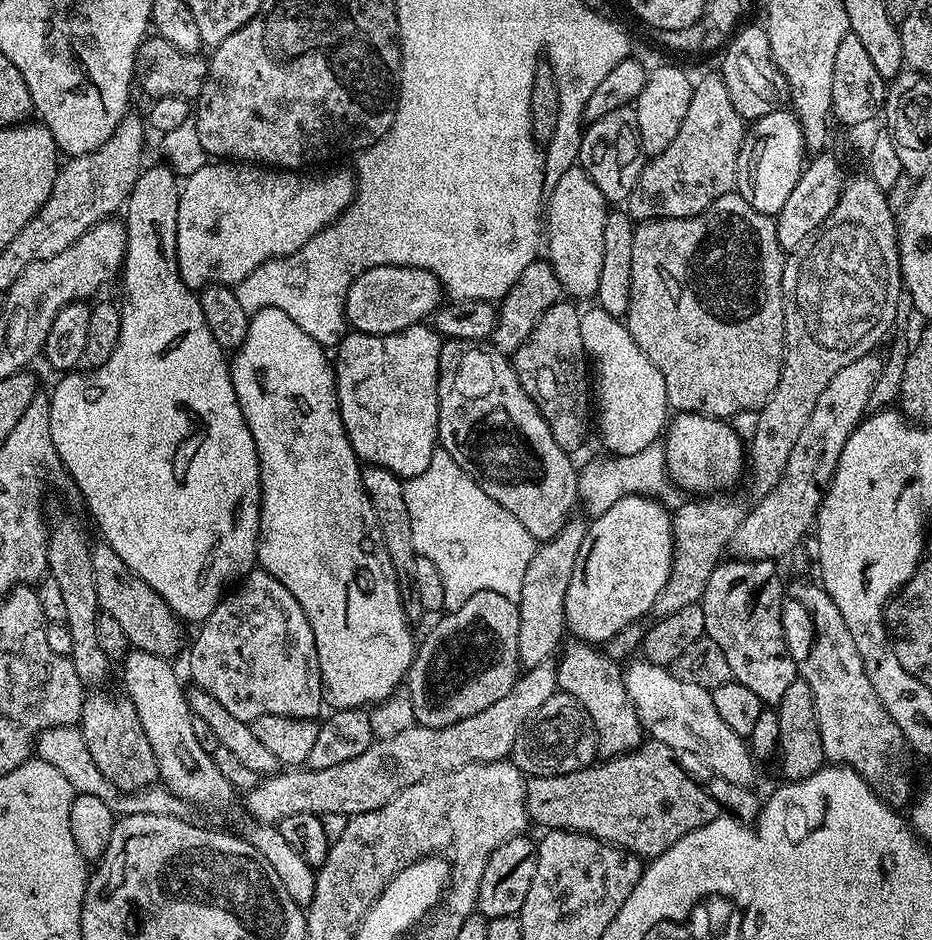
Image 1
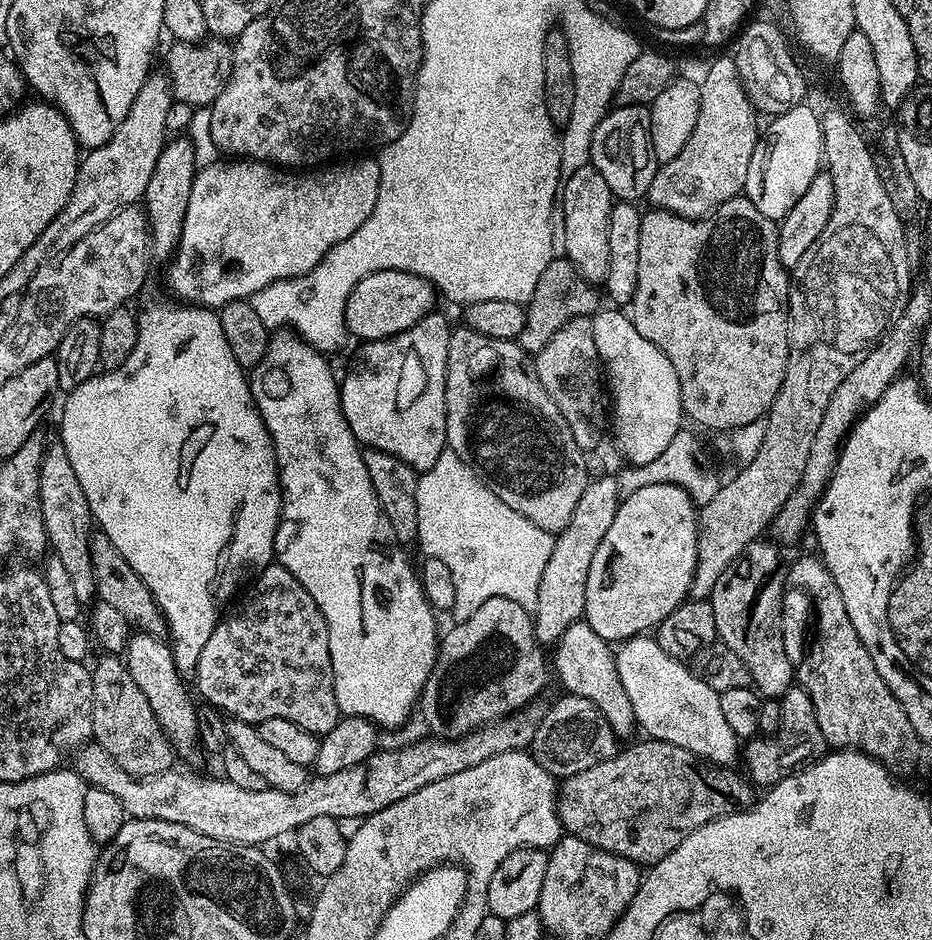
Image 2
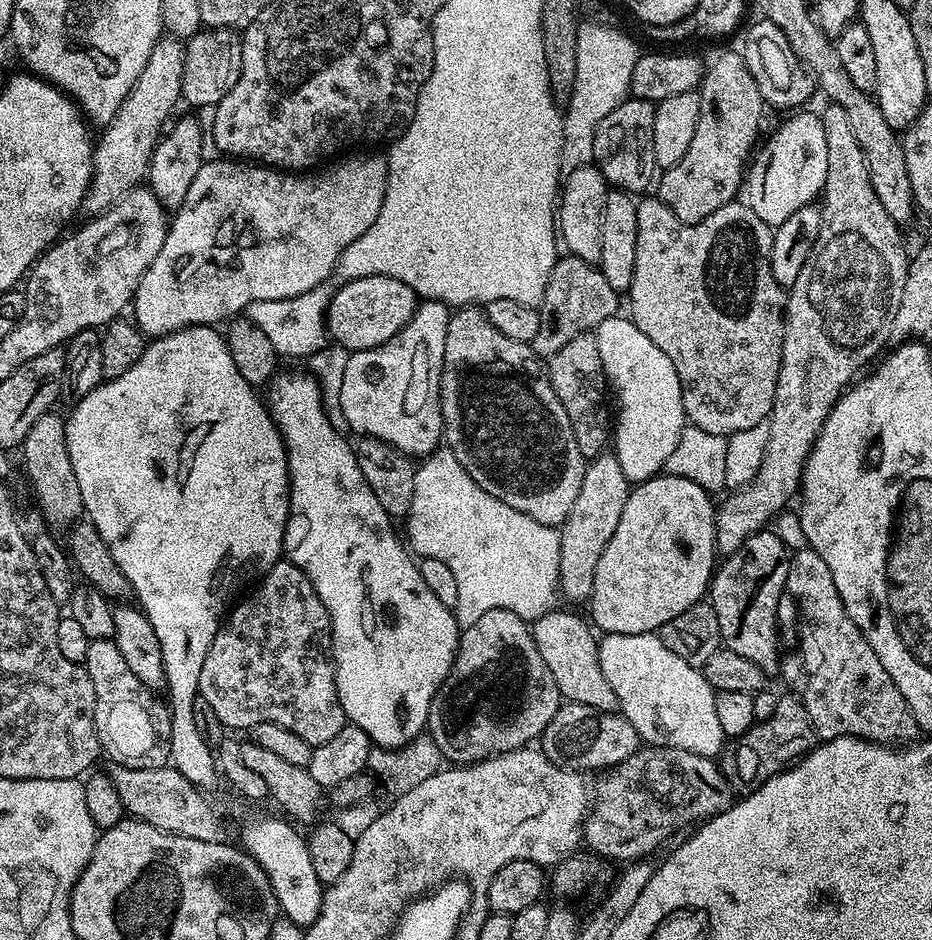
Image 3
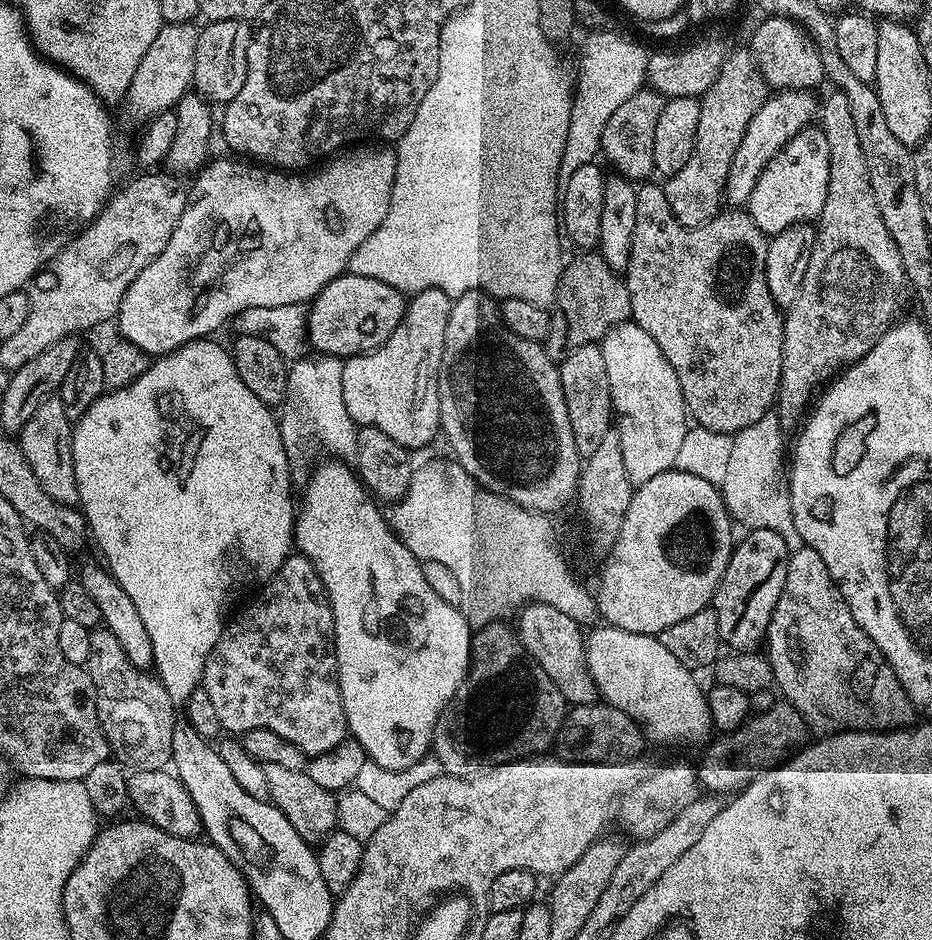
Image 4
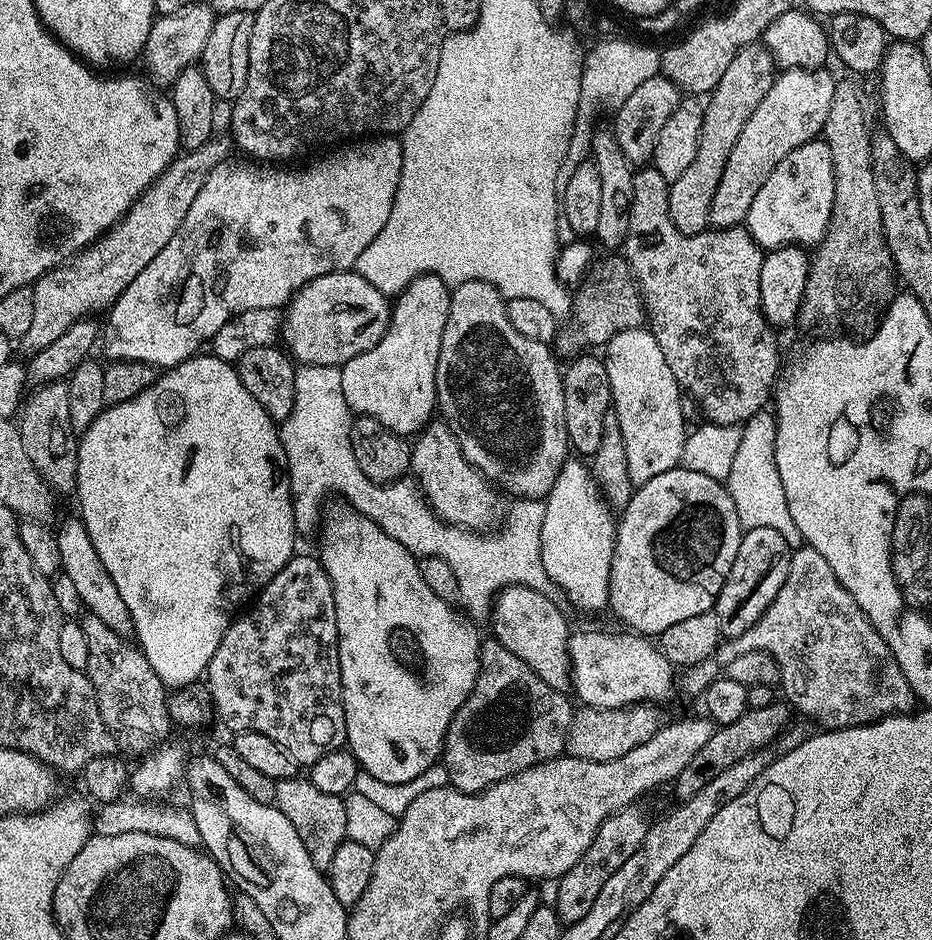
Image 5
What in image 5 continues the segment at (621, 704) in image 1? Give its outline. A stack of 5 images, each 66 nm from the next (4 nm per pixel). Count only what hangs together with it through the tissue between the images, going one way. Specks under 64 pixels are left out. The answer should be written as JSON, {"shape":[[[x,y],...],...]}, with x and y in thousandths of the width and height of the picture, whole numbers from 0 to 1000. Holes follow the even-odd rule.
{"shape":[[[559,621],[540,626],[532,634],[526,652],[527,676],[543,687],[543,691],[556,696],[556,700],[560,700],[560,704],[564,704],[564,709],[586,726],[586,730],[608,737],[614,730],[614,705],[609,699],[612,667],[590,635],[572,626],[561,626]]]}

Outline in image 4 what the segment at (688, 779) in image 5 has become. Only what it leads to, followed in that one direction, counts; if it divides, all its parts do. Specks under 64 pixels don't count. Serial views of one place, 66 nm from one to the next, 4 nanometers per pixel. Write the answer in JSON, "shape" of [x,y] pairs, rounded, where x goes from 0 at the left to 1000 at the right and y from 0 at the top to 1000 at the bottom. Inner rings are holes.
{"shape":[[[835,747],[826,751],[826,755],[799,766],[798,771],[784,782],[774,782],[769,791],[761,794],[760,805],[749,813],[750,833],[760,840],[797,836],[812,823],[840,814],[851,797],[864,790],[863,779],[865,780],[863,761],[851,749]],[[790,830],[792,834],[789,836]]]}

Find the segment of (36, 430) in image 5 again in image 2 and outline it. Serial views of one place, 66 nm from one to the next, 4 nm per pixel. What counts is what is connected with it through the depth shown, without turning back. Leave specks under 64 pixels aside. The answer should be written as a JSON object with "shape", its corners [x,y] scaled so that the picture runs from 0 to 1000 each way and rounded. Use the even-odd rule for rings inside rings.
{"shape":[[[57,470],[56,473],[53,471],[48,476],[47,486],[43,489],[41,526],[52,578],[55,586],[60,586],[60,591],[64,595],[63,603],[71,611],[75,611],[75,619],[79,619],[80,641],[86,645],[98,644],[104,637],[94,588],[94,573],[100,568],[101,554],[97,538],[92,534],[92,526],[88,526],[88,517],[84,517],[84,504],[79,504],[79,496],[75,496],[75,487],[68,472],[63,470]]]}

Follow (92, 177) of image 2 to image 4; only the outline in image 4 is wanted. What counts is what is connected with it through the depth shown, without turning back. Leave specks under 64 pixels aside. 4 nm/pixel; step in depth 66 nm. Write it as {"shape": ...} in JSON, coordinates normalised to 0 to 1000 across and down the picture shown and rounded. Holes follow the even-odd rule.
{"shape":[[[206,26],[173,27],[168,39],[161,45],[156,61],[148,68],[133,105],[133,113],[144,127],[157,130],[175,119],[183,118],[203,97],[207,83],[211,37],[211,31]]]}

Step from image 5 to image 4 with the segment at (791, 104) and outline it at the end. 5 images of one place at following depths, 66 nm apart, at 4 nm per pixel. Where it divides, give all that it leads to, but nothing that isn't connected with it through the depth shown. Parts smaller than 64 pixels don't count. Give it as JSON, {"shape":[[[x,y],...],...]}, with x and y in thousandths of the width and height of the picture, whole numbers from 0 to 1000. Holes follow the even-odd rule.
{"shape":[[[861,94],[837,96],[825,101],[813,121],[809,121],[788,164],[788,172],[783,172],[783,185],[779,187],[777,211],[782,218],[802,218],[805,206],[809,206],[809,198],[813,198],[813,189],[818,189],[818,181],[822,181],[824,173],[841,159],[848,147],[852,147],[852,143],[872,131],[878,119],[878,106],[871,102],[874,101],[870,97]]]}

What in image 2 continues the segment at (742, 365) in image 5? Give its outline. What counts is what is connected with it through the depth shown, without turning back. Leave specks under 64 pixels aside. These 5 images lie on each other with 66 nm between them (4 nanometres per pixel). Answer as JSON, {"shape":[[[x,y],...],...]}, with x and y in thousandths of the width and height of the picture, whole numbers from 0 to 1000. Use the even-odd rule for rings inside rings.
{"shape":[[[797,207],[781,213],[775,219],[767,221],[758,230],[752,230],[750,234],[737,234],[731,230],[724,230],[721,226],[710,226],[707,223],[695,223],[688,229],[687,248],[685,249],[685,304],[678,314],[676,324],[676,335],[680,351],[693,360],[693,364],[702,364],[715,381],[719,381],[719,389],[723,389],[723,398],[727,402],[730,412],[730,432],[735,444],[738,443],[747,451],[752,451],[755,455],[765,455],[768,460],[784,461],[785,456],[809,449],[815,444],[823,444],[824,436],[827,434],[830,423],[841,405],[843,389],[848,385],[848,367],[845,365],[845,333],[838,316],[843,311],[843,286],[837,281],[835,274],[835,246],[834,235],[822,232],[811,222],[810,216],[806,212],[798,213]],[[824,306],[830,314],[825,319],[820,319],[812,326],[811,332],[803,332],[798,336],[798,311],[805,310],[811,315],[820,315]]]}

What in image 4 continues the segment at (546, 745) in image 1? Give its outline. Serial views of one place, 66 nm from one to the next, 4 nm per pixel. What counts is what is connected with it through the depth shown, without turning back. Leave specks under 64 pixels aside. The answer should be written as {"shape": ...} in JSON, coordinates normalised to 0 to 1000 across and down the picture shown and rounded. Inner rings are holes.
{"shape":[[[647,747],[611,752],[597,782],[594,800],[613,813],[647,813],[652,810],[681,809],[688,803],[693,784],[686,770],[667,755]]]}

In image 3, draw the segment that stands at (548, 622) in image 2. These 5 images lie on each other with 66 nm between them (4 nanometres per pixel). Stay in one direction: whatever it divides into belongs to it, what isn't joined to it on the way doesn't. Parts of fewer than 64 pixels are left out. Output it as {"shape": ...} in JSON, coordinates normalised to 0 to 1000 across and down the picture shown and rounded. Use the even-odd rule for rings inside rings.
{"shape":[[[649,479],[630,490],[624,521],[620,521],[620,530],[616,530],[616,538],[612,538],[612,547],[600,563],[599,630],[604,637],[606,634],[609,638],[630,639],[634,635],[642,594],[646,594],[650,577],[655,577],[655,572],[659,572],[659,564],[663,564],[663,554],[667,551],[675,522],[676,513],[672,504],[667,504],[667,496],[663,496],[663,487],[656,480]]]}

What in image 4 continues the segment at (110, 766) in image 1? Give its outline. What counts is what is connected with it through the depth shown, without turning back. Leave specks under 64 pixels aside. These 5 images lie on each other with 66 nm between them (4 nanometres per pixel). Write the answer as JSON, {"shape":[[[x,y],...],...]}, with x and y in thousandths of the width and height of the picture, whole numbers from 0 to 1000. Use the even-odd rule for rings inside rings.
{"shape":[[[104,666],[97,672],[97,696],[92,707],[94,720],[99,723],[99,735],[103,741],[103,754],[109,777],[120,795],[120,804],[128,806],[134,814],[145,815],[150,819],[172,819],[183,810],[187,781],[191,777],[189,770],[190,750],[186,749],[185,740],[178,738],[174,726],[162,714],[144,709],[139,700],[135,700],[135,691],[118,670]]]}

